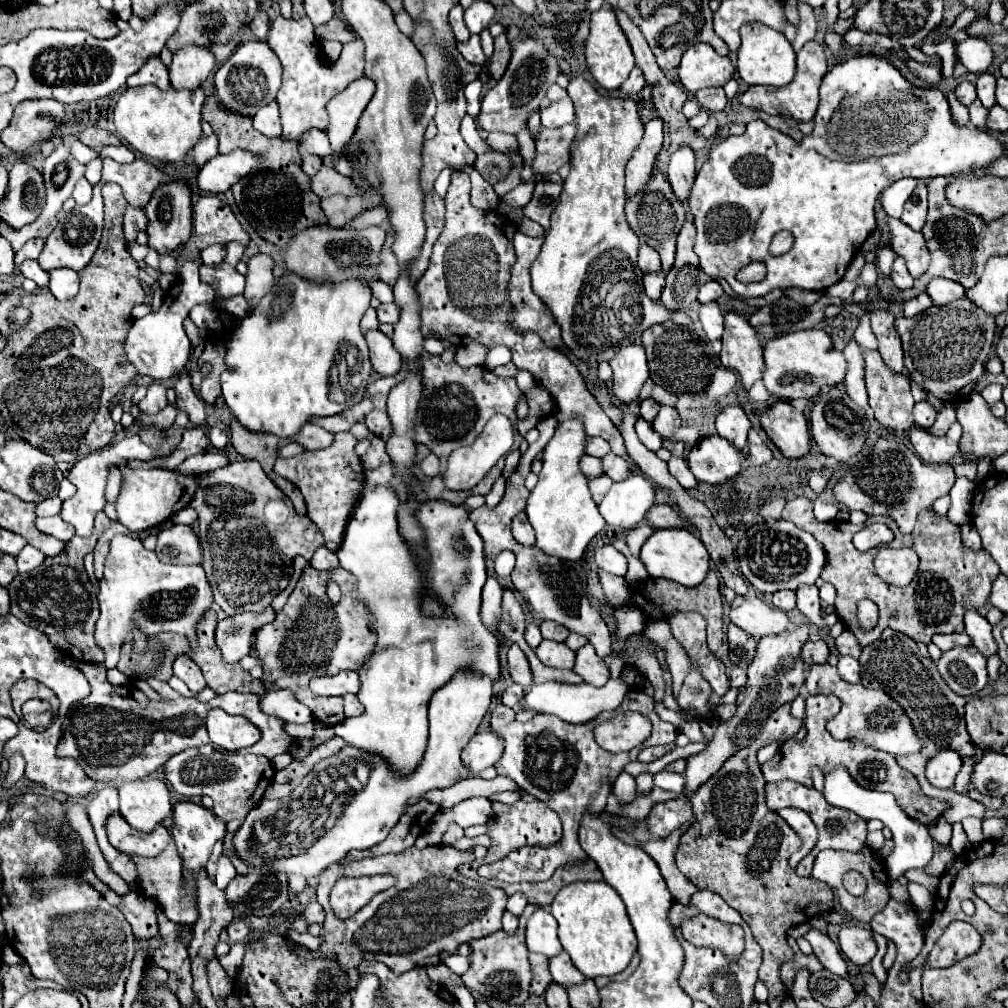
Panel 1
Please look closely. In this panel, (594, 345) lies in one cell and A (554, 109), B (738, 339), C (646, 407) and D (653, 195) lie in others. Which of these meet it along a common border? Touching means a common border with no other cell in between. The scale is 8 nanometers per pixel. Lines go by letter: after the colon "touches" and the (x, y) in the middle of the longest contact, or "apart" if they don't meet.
A: touches (573, 107)
B: apart
C: apart
D: touches (629, 224)

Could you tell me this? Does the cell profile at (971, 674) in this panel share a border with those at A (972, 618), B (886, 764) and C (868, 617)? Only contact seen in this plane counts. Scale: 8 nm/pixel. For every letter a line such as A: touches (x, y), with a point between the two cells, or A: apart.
A: touches (979, 650)
B: apart
C: apart

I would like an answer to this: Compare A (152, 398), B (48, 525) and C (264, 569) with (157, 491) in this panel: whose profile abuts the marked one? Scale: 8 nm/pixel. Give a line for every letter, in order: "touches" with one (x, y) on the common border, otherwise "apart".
A: apart
B: apart
C: touches (195, 490)

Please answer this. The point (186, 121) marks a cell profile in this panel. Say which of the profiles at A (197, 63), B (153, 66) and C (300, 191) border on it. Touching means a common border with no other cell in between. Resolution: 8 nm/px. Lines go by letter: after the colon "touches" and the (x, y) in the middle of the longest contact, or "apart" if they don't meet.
A: touches (186, 89)
B: touches (150, 84)
C: touches (201, 111)

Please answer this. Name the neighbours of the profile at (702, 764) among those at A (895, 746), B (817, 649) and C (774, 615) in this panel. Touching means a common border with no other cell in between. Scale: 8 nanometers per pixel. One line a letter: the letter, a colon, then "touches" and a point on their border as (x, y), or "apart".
A: touches (804, 678)
B: touches (801, 654)
C: touches (775, 634)

